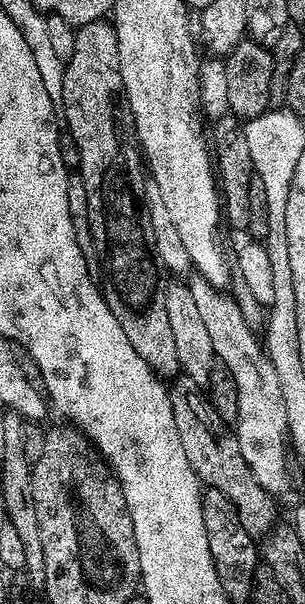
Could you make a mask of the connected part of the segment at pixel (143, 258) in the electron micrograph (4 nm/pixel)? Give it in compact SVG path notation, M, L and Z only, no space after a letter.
M105 20L88 22L76 27L76 31L75 52L65 62L63 84L59 91L59 110L67 131L75 140L82 161L79 173L87 188L89 227L101 265L99 278L103 283L105 302L111 308L115 320L119 320L123 332L127 332L131 348L135 348L135 352L139 352L139 356L147 360L147 364L157 373L158 378L169 380L180 371L181 365L179 356L175 356L175 340L171 340L171 323L167 320L165 299L167 274L155 252L155 236L151 236L149 205L145 203L147 170L136 141L130 135L129 138L125 135L125 130L121 127L121 118L117 115L117 98L119 102L123 94L117 34L112 25Z

